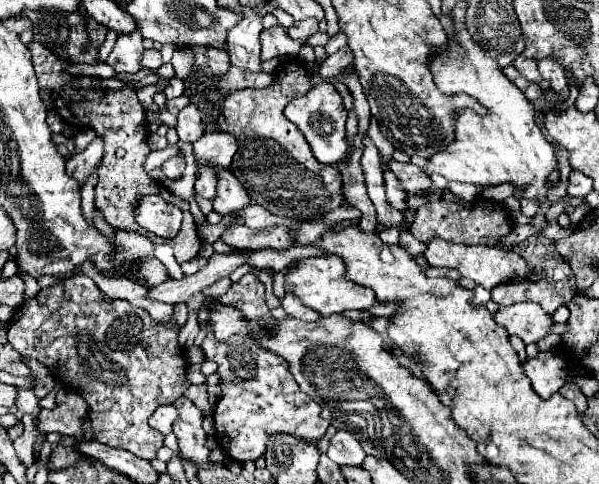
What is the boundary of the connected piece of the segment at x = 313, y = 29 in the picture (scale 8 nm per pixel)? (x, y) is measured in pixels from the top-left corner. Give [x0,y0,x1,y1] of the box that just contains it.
[287,19,319,43]

